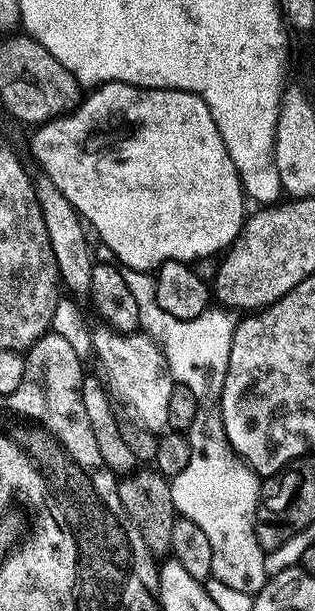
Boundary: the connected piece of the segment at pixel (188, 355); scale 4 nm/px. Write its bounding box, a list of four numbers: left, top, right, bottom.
[128,272,267,595]

